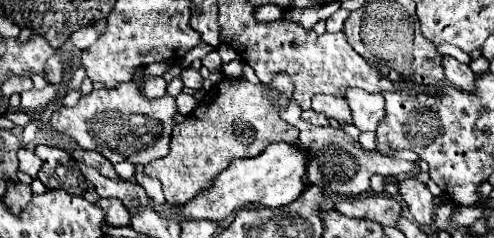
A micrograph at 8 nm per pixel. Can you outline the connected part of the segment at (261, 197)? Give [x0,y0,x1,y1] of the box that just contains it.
[176,143,306,221]

